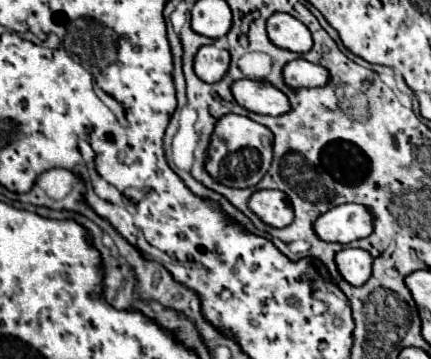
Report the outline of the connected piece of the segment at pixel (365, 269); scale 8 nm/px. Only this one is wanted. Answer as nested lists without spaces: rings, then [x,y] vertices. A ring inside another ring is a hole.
[[[342,249],[340,253],[336,253],[334,263],[342,279],[346,279],[354,287],[364,285],[372,275],[372,259],[362,249]]]

